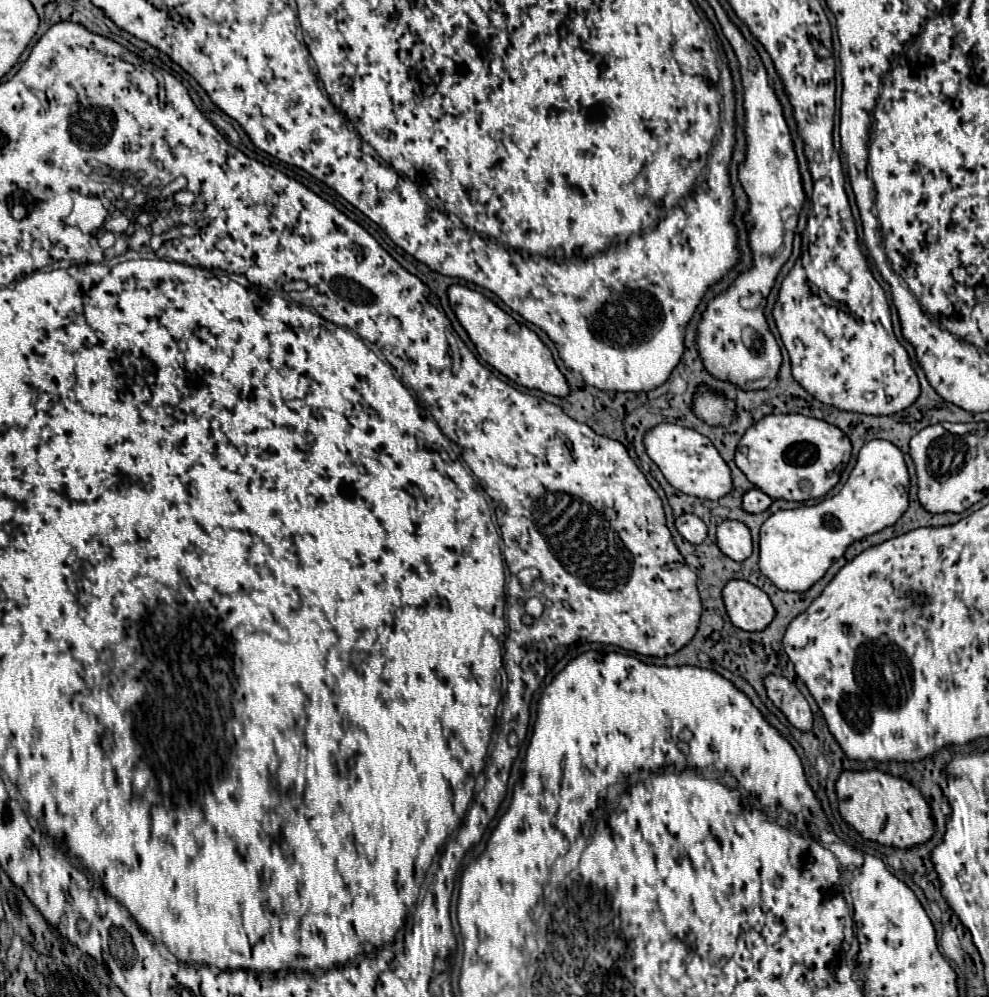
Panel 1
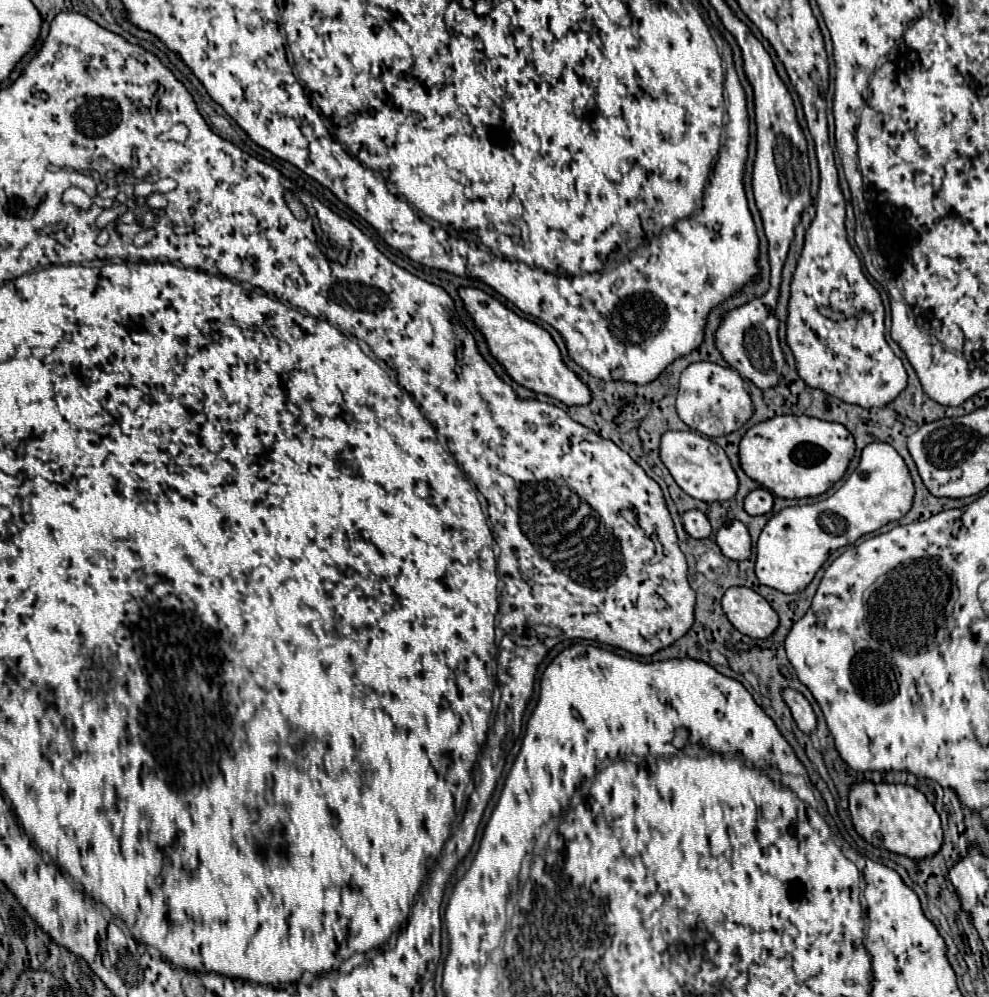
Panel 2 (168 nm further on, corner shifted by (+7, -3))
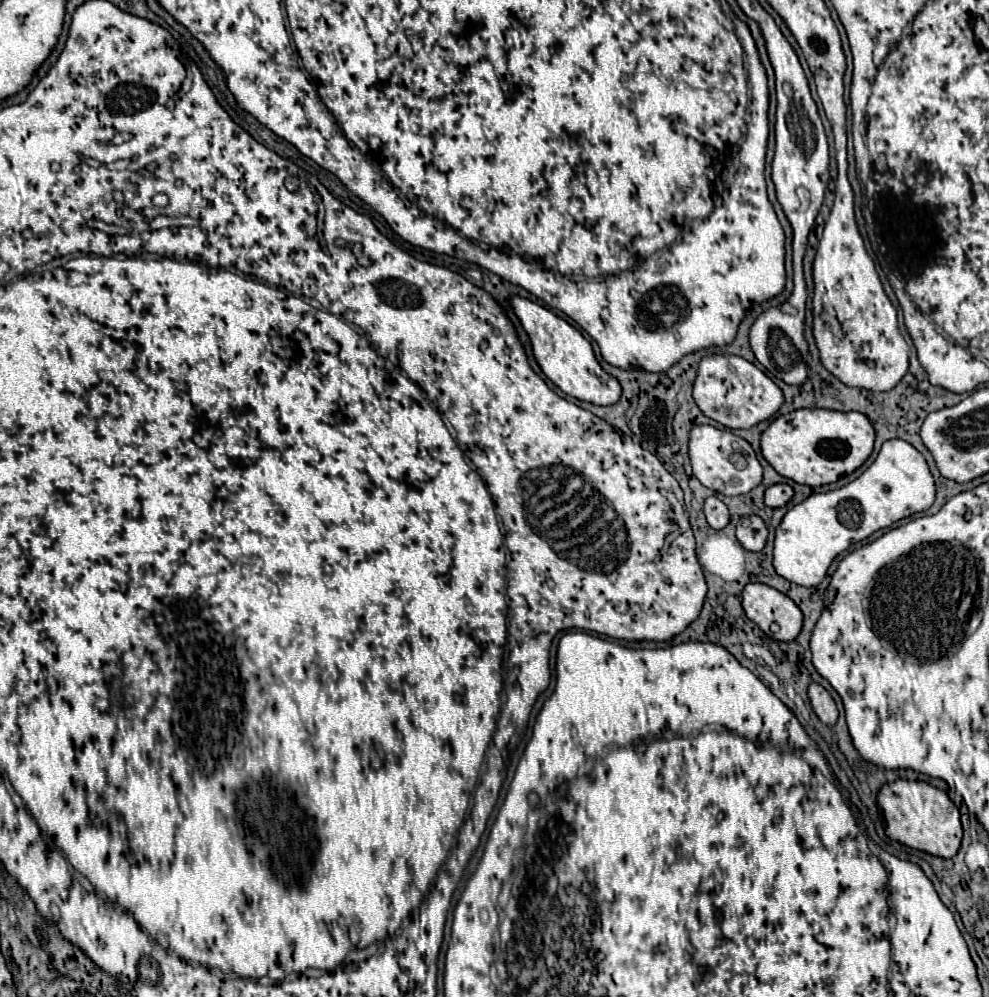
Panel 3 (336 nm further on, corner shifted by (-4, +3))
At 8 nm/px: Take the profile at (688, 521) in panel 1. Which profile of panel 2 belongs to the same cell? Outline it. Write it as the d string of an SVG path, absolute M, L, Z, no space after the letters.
M689 510L683 514L683 526L693 538L707 538L711 534L711 524L701 510Z

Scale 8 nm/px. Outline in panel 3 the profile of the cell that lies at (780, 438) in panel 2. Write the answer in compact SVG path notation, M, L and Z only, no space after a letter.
M802 408L778 416L762 432L762 456L784 478L806 486L824 486L860 468L874 448L874 428L860 412L836 412L824 408Z

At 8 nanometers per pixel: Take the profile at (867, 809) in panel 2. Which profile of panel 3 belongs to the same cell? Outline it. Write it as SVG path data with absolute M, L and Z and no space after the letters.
M896 780L892 784L884 784L876 796L876 802L886 820L886 836L906 844L914 850L928 852L938 858L956 856L962 842L962 826L960 812L946 792L930 786L928 782L910 782Z

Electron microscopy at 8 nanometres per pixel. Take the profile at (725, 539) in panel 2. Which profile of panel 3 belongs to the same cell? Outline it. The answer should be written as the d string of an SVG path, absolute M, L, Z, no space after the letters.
M760 516L740 518L740 522L736 526L736 538L744 550L760 552L766 544L766 536L768 536L768 530Z

